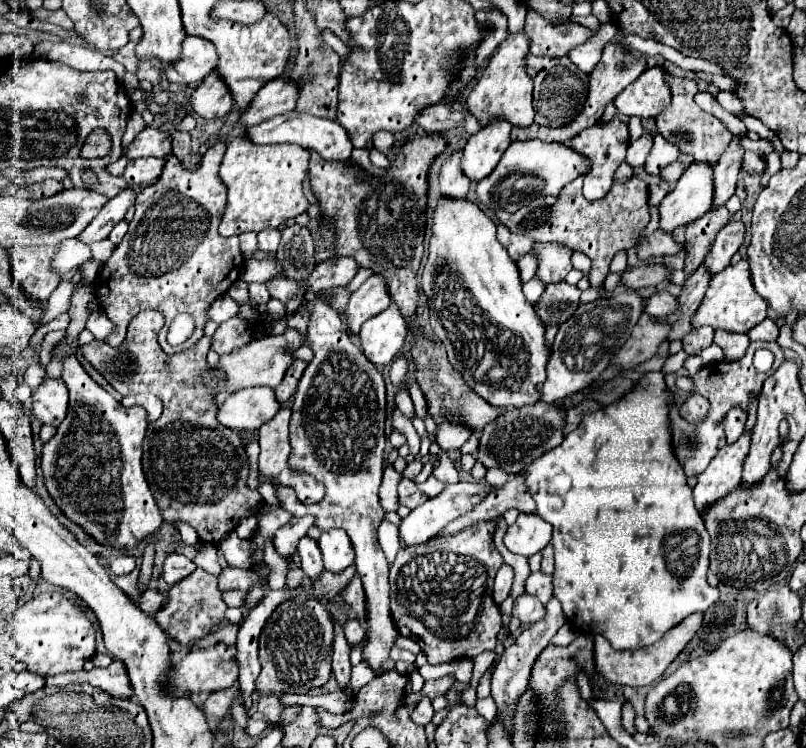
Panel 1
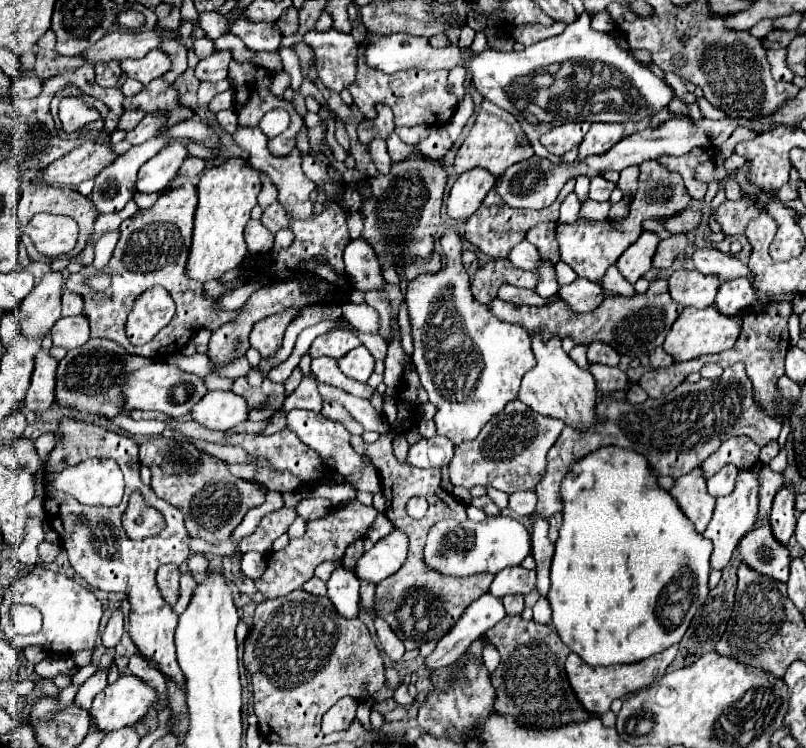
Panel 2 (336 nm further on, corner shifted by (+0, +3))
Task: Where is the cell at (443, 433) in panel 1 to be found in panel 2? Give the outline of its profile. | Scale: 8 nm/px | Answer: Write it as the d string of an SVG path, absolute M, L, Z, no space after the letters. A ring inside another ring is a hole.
M445 230L439 244L447 258L445 268L437 274L417 276L409 282L405 298L413 326L413 366L429 394L429 402L437 408L433 418L437 434L447 436L457 446L477 438L489 418L517 398L521 378L533 368L535 356L527 330L519 324L499 322L485 304L473 298L469 276L461 262L459 232Z

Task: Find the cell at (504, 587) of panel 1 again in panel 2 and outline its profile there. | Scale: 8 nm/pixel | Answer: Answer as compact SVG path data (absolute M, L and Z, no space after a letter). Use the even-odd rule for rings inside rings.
M487 592L481 598L473 600L463 618L451 628L451 632L437 642L437 648L425 660L425 666L429 670L435 670L453 664L477 638L481 638L491 626L495 626L503 618L505 608L501 598L495 598Z

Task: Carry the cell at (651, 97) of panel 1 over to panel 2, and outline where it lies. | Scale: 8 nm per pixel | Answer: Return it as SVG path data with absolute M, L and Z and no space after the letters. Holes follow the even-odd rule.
M593 122L579 146L579 158L607 152L623 136L621 122Z

